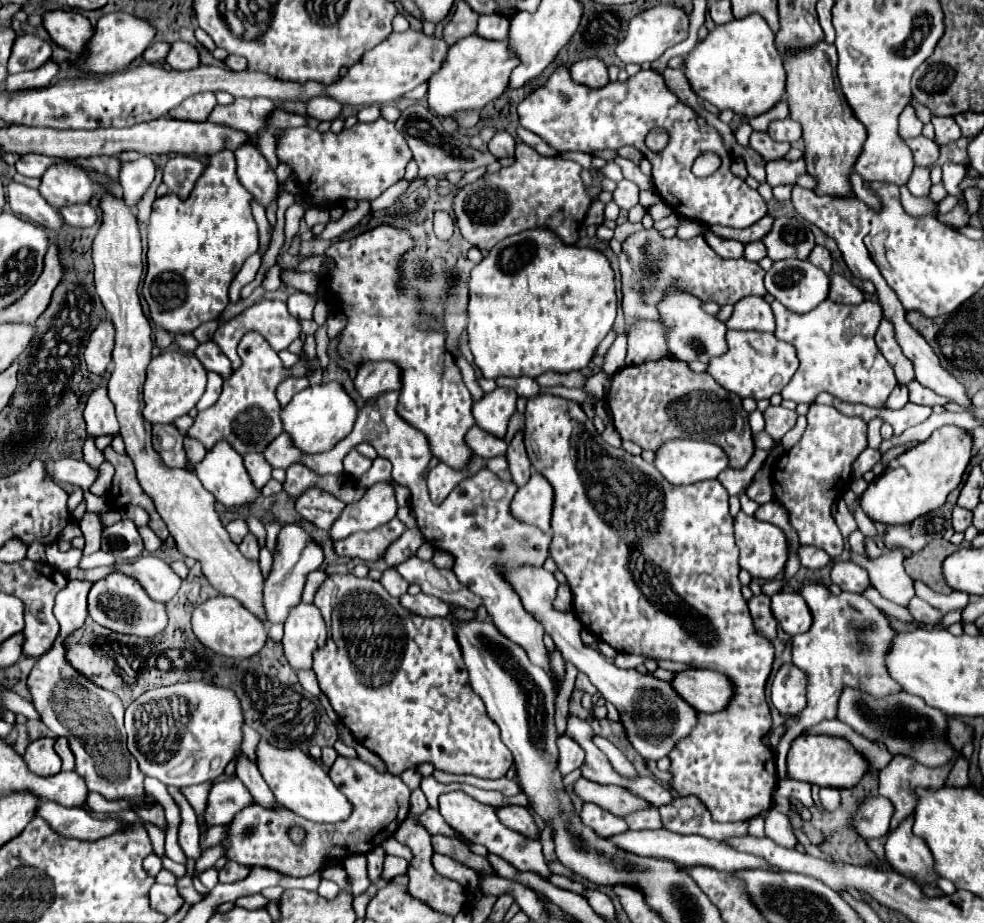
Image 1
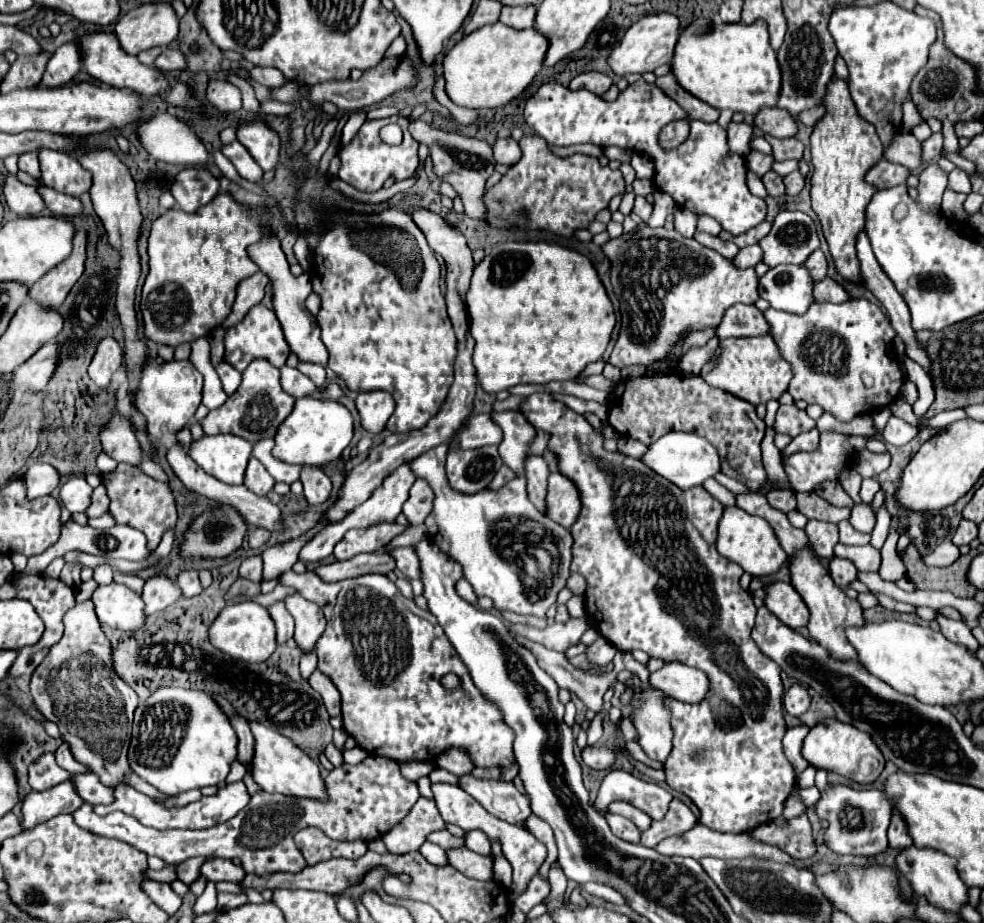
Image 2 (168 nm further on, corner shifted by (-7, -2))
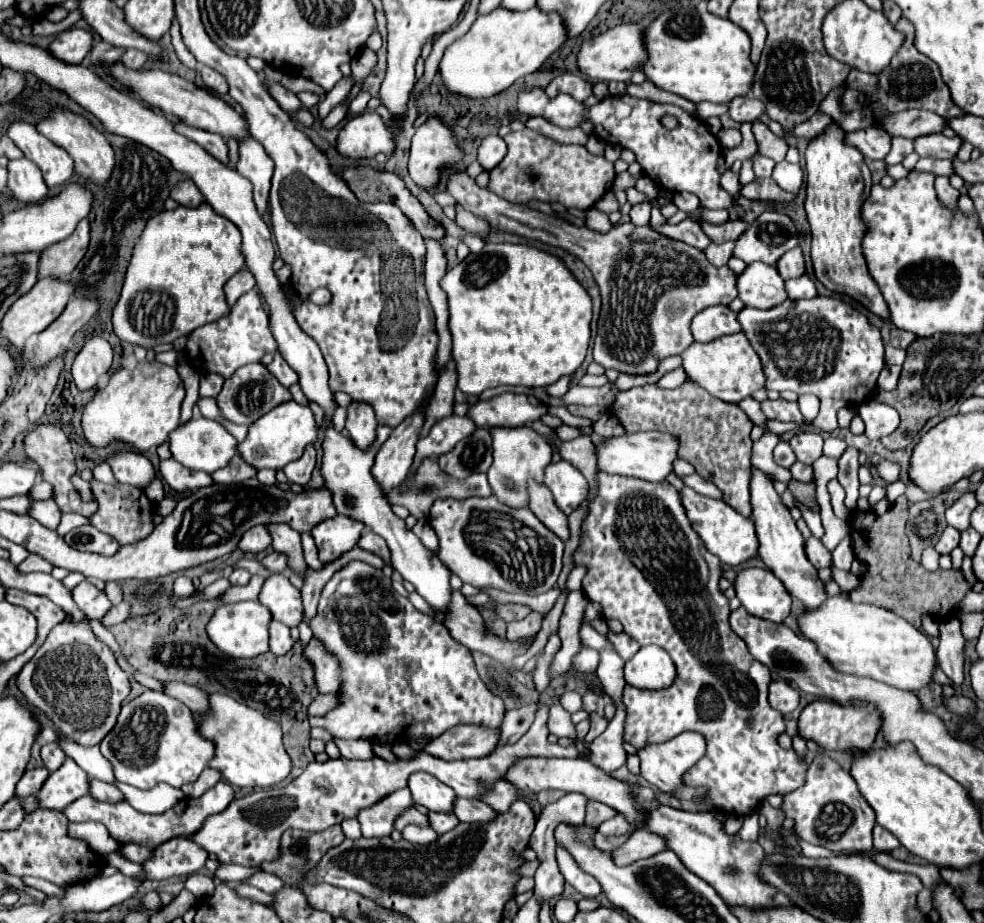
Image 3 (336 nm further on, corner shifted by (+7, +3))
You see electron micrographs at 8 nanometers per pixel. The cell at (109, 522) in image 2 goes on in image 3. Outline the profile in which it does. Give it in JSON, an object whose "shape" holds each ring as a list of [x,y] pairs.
{"shape":[[[62,513],[62,521],[58,525],[56,531],[60,531],[62,535],[66,535],[72,527],[78,527],[78,525],[84,525],[88,523],[88,519],[84,519],[82,515],[76,515],[76,513]]]}

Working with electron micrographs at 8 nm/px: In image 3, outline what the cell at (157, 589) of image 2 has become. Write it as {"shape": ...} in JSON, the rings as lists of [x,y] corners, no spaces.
{"shape":[[[122,601],[118,607],[112,607],[108,611],[108,617],[104,617],[102,625],[114,625],[114,623],[120,623],[124,619],[128,619],[130,615],[130,601]]]}

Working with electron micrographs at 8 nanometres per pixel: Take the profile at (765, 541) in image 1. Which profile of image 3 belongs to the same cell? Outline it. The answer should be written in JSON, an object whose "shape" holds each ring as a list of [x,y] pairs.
{"shape":[[[684,487],[680,493],[682,493],[682,505],[686,507],[686,513],[692,519],[694,531],[700,535],[706,549],[712,555],[720,557],[722,563],[742,565],[748,559],[758,555],[758,537],[756,537],[756,531],[754,531],[754,521],[750,517],[744,517],[734,507],[730,507],[728,503],[704,497],[690,487]]]}

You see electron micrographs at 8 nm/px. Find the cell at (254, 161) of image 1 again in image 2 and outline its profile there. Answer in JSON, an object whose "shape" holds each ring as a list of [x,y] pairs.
{"shape":[[[238,140],[222,146],[222,154],[234,164],[234,168],[238,170],[238,174],[244,180],[260,180],[262,178],[262,168],[254,162],[254,158],[248,154],[248,150]]]}

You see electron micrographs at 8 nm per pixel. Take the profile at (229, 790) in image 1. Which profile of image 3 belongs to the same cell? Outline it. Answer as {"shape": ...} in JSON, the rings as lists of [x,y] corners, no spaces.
{"shape":[[[218,781],[214,787],[210,787],[202,797],[192,799],[186,797],[184,801],[176,803],[172,809],[168,809],[166,813],[160,815],[148,815],[148,813],[140,813],[136,809],[132,809],[126,801],[120,803],[100,803],[88,795],[76,799],[72,805],[68,805],[62,813],[66,813],[66,817],[74,823],[78,821],[100,821],[108,827],[110,835],[122,843],[122,841],[132,841],[138,845],[148,845],[148,847],[158,847],[160,843],[172,839],[172,837],[180,837],[184,833],[194,833],[196,829],[200,829],[200,823],[204,823],[204,819],[208,815],[220,813],[228,807],[228,803],[234,799],[234,791],[226,781]]]}

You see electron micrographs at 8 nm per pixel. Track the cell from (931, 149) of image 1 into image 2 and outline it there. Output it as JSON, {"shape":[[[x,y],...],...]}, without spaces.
{"shape":[[[900,130],[892,142],[884,148],[884,158],[888,162],[894,162],[894,164],[900,164],[900,166],[906,166],[910,172],[918,170],[920,164],[922,164],[922,158],[920,158],[920,140],[916,140],[910,132],[906,130]]]}

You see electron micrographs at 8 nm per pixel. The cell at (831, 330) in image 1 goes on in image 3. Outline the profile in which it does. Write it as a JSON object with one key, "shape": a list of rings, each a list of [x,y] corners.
{"shape":[[[818,295],[814,299],[788,301],[780,321],[778,321],[778,307],[768,311],[744,307],[738,313],[738,321],[750,345],[756,349],[756,353],[762,359],[762,367],[766,373],[766,389],[774,389],[774,391],[790,389],[798,395],[814,393],[820,399],[820,413],[812,423],[816,429],[828,431],[828,433],[834,431],[838,427],[836,413],[840,407],[860,405],[864,401],[870,401],[872,395],[876,393],[876,381],[884,367],[884,345],[882,345],[880,329],[872,325],[870,319],[858,309],[854,309],[850,303],[836,297]]]}

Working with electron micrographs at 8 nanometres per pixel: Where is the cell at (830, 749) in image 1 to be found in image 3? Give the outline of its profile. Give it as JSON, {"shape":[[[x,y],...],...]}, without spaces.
{"shape":[[[814,701],[804,707],[798,719],[798,735],[802,739],[814,741],[816,745],[828,751],[844,751],[844,753],[852,753],[852,749],[854,753],[872,749],[878,727],[880,727],[880,717],[876,709],[860,703],[852,707],[842,707],[842,705],[830,705],[830,701]]]}

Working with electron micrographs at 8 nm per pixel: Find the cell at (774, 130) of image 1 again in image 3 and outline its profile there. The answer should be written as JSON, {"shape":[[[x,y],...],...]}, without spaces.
{"shape":[[[744,95],[744,97],[732,99],[728,113],[738,123],[746,123],[746,121],[754,123],[754,121],[758,121],[766,113],[766,109],[764,109],[764,103],[758,101],[756,97]]]}

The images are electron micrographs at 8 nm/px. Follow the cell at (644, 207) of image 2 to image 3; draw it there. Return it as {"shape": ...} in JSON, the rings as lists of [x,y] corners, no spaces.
{"shape":[[[646,201],[632,205],[632,209],[630,209],[630,221],[634,225],[648,225],[648,221],[650,221],[650,209],[652,209],[652,205],[646,203]]]}

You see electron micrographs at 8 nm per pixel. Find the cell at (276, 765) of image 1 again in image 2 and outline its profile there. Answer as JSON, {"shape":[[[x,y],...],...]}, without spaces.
{"shape":[[[250,722],[250,728],[254,734],[254,756],[246,764],[246,768],[264,792],[278,792],[286,796],[316,800],[326,798],[326,786],[320,778],[320,768],[308,754],[304,754],[290,738],[266,728],[260,722]]]}

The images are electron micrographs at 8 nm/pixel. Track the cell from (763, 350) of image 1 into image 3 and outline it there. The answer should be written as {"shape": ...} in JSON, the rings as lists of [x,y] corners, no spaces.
{"shape":[[[744,333],[722,335],[710,343],[694,341],[682,353],[682,367],[686,375],[702,385],[712,397],[718,397],[728,403],[740,403],[742,399],[750,397],[754,391],[762,389],[766,383],[766,375],[762,371],[762,363],[758,353],[752,349],[750,341]]]}

